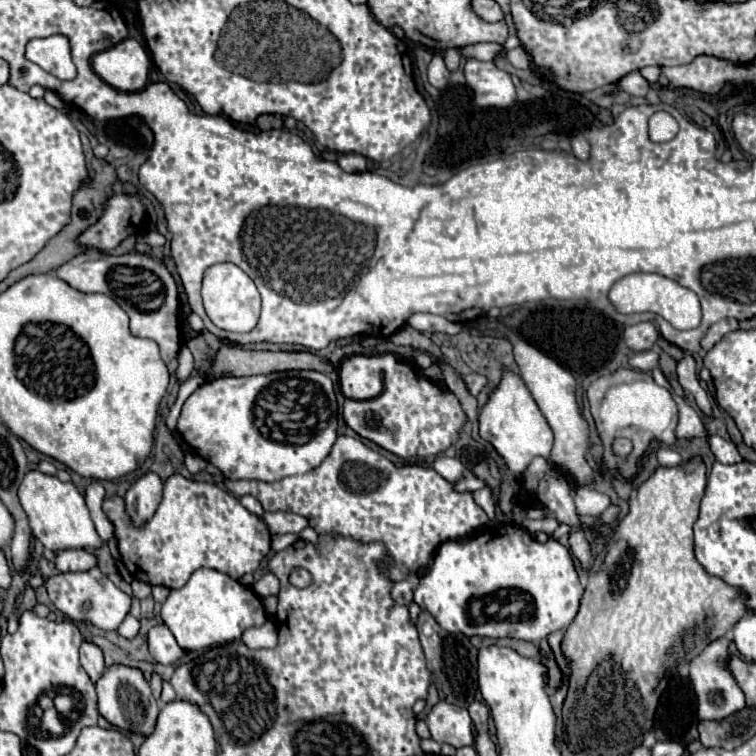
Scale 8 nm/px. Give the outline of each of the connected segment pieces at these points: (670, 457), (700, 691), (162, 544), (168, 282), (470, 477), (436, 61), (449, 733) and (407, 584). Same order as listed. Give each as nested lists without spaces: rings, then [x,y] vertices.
[[[661,450],[659,452],[659,462],[661,462],[661,466],[679,466],[683,460],[681,460],[681,456],[675,452],[675,450]]]
[[[715,640],[715,644],[709,644],[689,666],[689,676],[693,680],[693,688],[695,688],[695,696],[697,696],[697,718],[701,720],[711,720],[711,722],[721,722],[731,714],[737,714],[745,708],[745,698],[743,692],[739,690],[739,686],[735,684],[733,676],[727,668],[727,660],[729,660],[729,650],[727,650],[729,642],[723,640]]]
[[[179,472],[165,480],[163,500],[153,520],[143,528],[131,526],[125,514],[123,498],[119,496],[107,498],[103,502],[103,512],[115,524],[123,564],[135,580],[151,586],[161,584],[171,590],[181,588],[197,568],[213,568],[239,580],[243,574],[255,572],[271,550],[267,524],[259,516],[245,510],[239,498],[231,492],[227,494],[215,484],[185,478]]]
[[[91,250],[77,254],[67,264],[59,266],[55,274],[65,280],[71,288],[79,292],[101,292],[111,296],[131,318],[131,332],[141,338],[151,338],[159,344],[161,358],[169,364],[181,348],[179,340],[179,302],[177,302],[177,284],[169,270],[153,262],[145,254],[125,254],[125,256],[111,256],[103,254],[91,260]]]
[[[467,474],[467,476],[465,476],[465,480],[461,480],[461,482],[457,484],[457,488],[459,488],[459,490],[467,488],[467,490],[471,490],[471,492],[475,492],[475,490],[481,490],[483,486],[485,486],[485,482],[483,482],[481,478],[477,478],[475,474]]]
[[[439,54],[433,56],[433,60],[431,60],[429,68],[427,68],[427,76],[429,76],[429,82],[431,82],[435,88],[439,88],[439,90],[443,90],[443,88],[449,84],[451,72],[447,70],[447,66],[445,66],[445,62],[443,62],[443,58],[441,58]]]
[[[437,702],[427,714],[427,726],[435,742],[447,742],[453,748],[473,744],[473,730],[467,708]]]
[[[409,576],[407,580],[403,582],[395,582],[395,586],[391,588],[391,598],[397,602],[397,604],[403,604],[403,606],[409,606],[413,602],[413,590],[417,588],[419,584],[419,578],[417,576]]]

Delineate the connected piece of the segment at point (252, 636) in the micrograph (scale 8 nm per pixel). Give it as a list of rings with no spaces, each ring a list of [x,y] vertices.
[[[269,620],[267,624],[263,624],[263,628],[249,628],[247,632],[243,632],[241,640],[247,648],[275,648],[277,646],[277,628]]]

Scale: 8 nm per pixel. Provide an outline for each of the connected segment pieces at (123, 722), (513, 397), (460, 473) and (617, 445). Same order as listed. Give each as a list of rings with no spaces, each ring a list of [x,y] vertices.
[[[123,664],[109,666],[97,680],[97,696],[99,696],[101,716],[105,716],[113,726],[127,730],[127,732],[143,734],[143,736],[147,736],[153,730],[159,708],[151,694],[149,682],[145,680],[145,676],[139,668],[131,668],[131,666],[123,666]]]
[[[509,368],[503,370],[501,382],[497,388],[489,394],[487,404],[481,408],[479,414],[479,434],[487,442],[495,446],[495,450],[505,458],[505,464],[509,470],[513,470],[517,476],[523,474],[523,470],[529,466],[529,462],[535,456],[543,456],[547,462],[551,462],[551,448],[553,448],[553,430],[549,428],[545,416],[541,414],[539,406],[535,404],[531,392],[527,390],[525,382],[519,374],[511,372]]]
[[[437,456],[433,462],[433,468],[445,478],[445,480],[459,480],[467,474],[465,466],[457,458],[447,458],[447,456]]]
[[[617,438],[613,442],[613,454],[619,456],[619,458],[627,458],[631,454],[631,450],[633,450],[633,444],[627,438]]]

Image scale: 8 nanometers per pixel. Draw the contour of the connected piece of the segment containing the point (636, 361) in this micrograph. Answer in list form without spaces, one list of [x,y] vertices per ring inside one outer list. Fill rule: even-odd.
[[[647,350],[647,352],[639,352],[633,354],[633,358],[629,360],[629,364],[635,370],[643,370],[643,372],[651,372],[653,368],[659,366],[659,354],[655,350]]]

